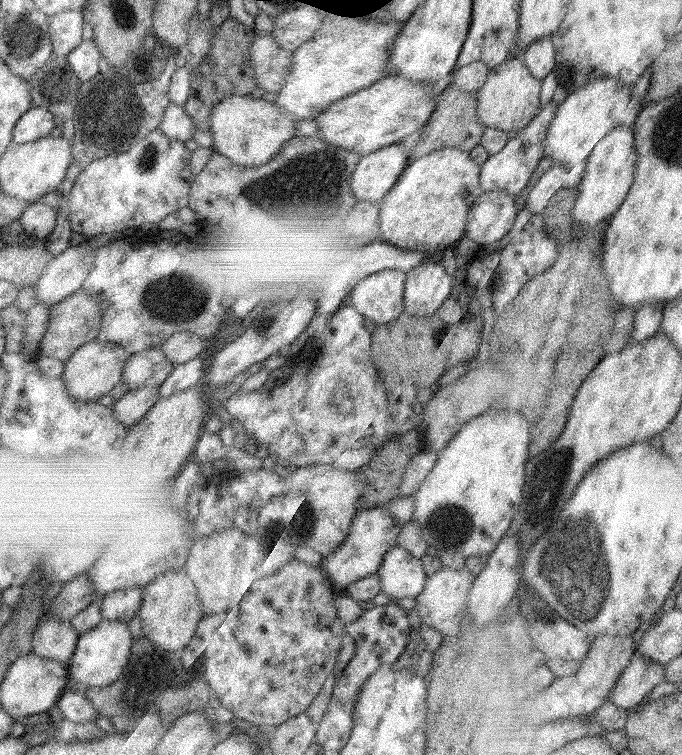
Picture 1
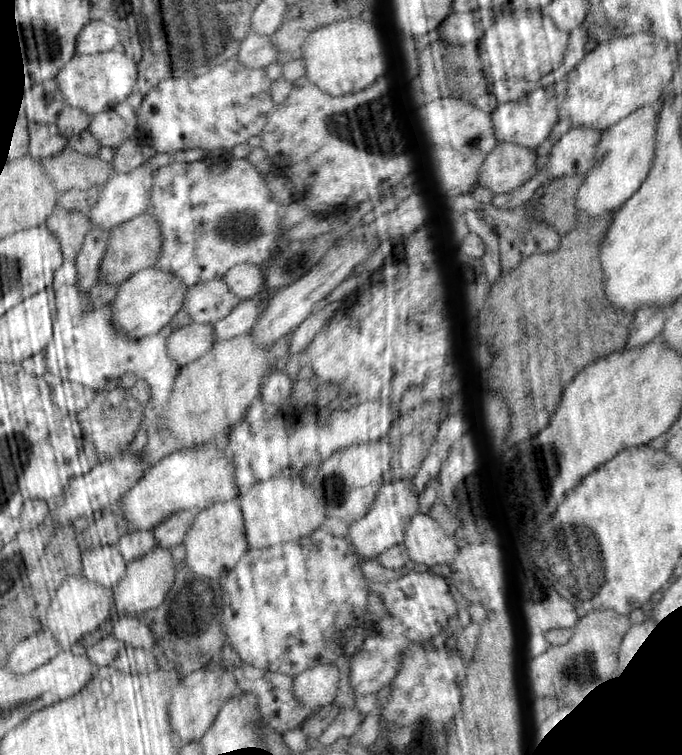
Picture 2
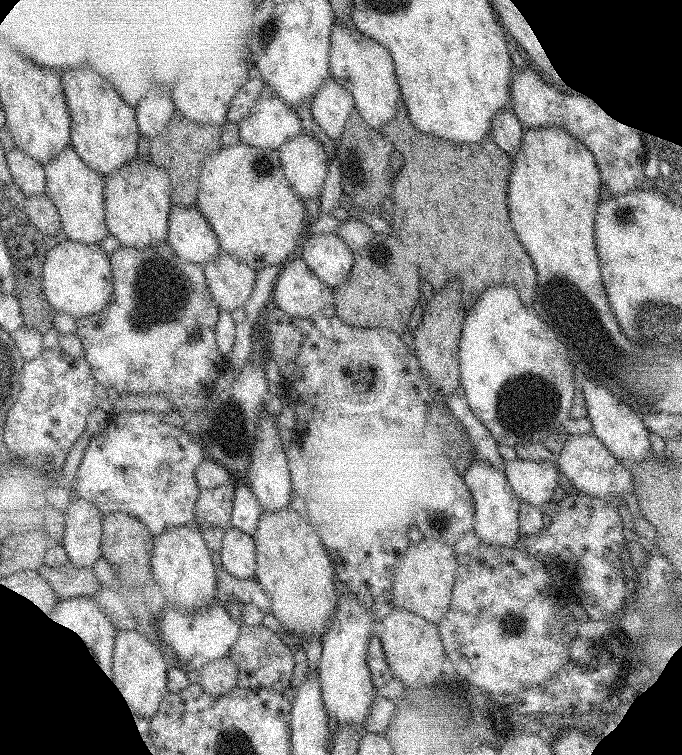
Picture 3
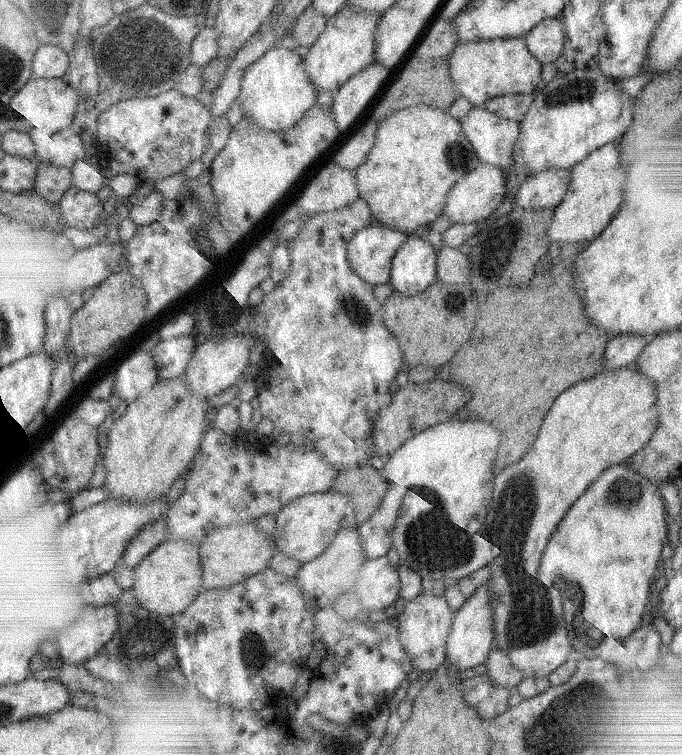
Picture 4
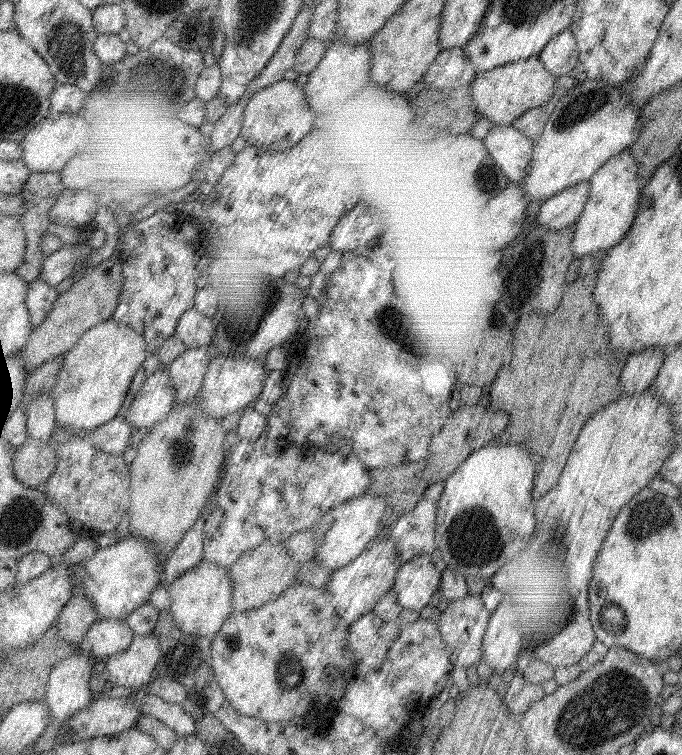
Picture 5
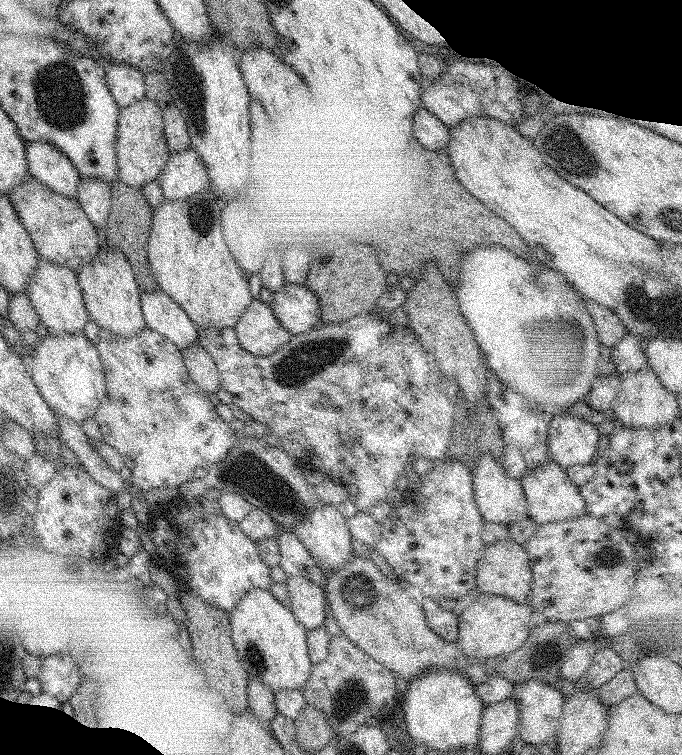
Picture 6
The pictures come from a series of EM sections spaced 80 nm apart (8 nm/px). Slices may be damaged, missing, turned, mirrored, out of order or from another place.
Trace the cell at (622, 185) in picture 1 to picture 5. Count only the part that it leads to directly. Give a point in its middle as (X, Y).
(615, 188)

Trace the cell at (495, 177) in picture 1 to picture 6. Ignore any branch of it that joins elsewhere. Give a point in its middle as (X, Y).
(180, 176)

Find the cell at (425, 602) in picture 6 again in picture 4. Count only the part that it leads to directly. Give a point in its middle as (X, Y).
(150, 540)

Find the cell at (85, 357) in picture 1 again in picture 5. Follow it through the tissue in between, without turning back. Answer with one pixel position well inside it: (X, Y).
(100, 371)

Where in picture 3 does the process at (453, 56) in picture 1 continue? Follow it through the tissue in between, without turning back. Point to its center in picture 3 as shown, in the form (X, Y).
(104, 133)

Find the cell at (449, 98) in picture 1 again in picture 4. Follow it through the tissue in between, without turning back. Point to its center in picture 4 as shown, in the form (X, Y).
(413, 81)

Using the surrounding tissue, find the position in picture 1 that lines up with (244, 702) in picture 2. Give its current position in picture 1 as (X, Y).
(228, 753)

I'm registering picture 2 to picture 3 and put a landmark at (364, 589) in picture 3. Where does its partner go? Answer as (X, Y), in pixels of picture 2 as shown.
(233, 471)

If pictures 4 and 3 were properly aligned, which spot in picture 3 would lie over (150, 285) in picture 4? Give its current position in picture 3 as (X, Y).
(126, 511)

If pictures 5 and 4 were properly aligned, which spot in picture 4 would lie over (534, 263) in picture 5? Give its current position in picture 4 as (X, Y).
(499, 250)

